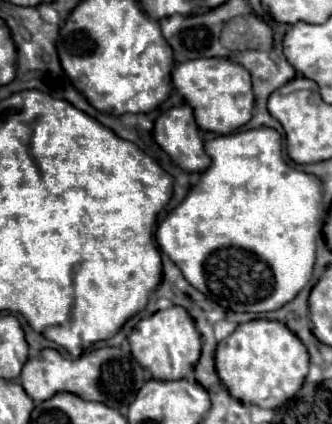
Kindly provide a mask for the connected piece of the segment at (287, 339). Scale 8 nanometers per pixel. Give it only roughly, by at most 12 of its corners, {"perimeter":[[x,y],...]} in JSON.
{"perimeter":[[250,320],[218,342],[236,400],[278,408],[308,352],[282,322]]}

